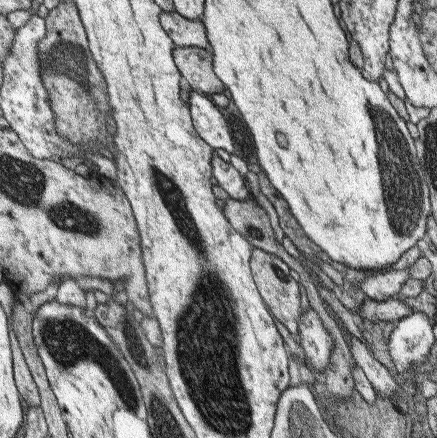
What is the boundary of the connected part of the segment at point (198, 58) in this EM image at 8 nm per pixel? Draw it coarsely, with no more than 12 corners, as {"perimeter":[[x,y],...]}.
{"perimeter":[[173,49],[185,84],[203,94],[225,87],[212,71],[211,52]]}

